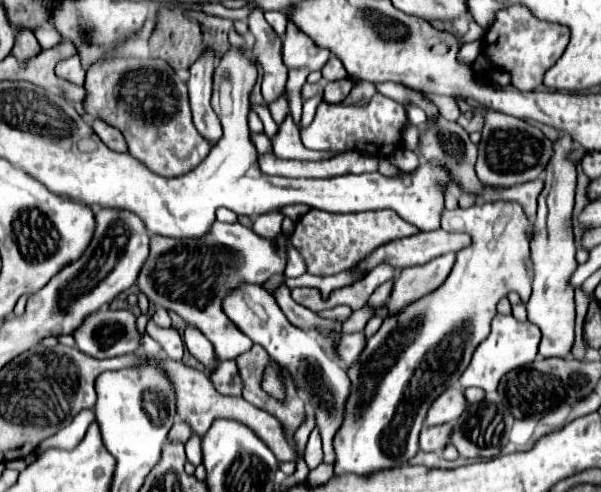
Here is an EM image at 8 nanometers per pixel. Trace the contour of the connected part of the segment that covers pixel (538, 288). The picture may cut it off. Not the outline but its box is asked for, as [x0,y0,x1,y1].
[527,135,577,357]

